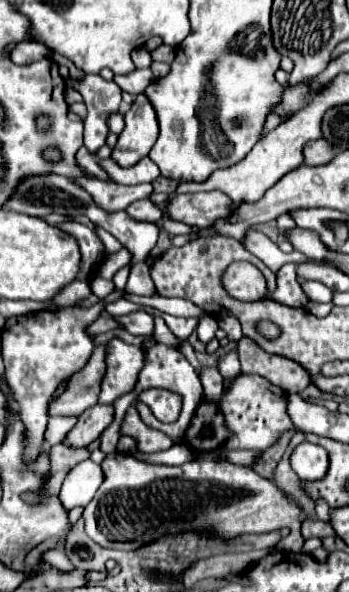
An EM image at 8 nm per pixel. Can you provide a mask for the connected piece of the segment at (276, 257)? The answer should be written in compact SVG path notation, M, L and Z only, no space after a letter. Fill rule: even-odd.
M247 232L247 236L243 238L243 244L245 248L249 248L249 252L253 252L259 260L263 260L267 264L267 268L277 274L279 266L283 266L285 262L305 262L309 258L305 258L301 252L291 252L291 254L283 254L275 242L271 242L265 234L261 232Z

